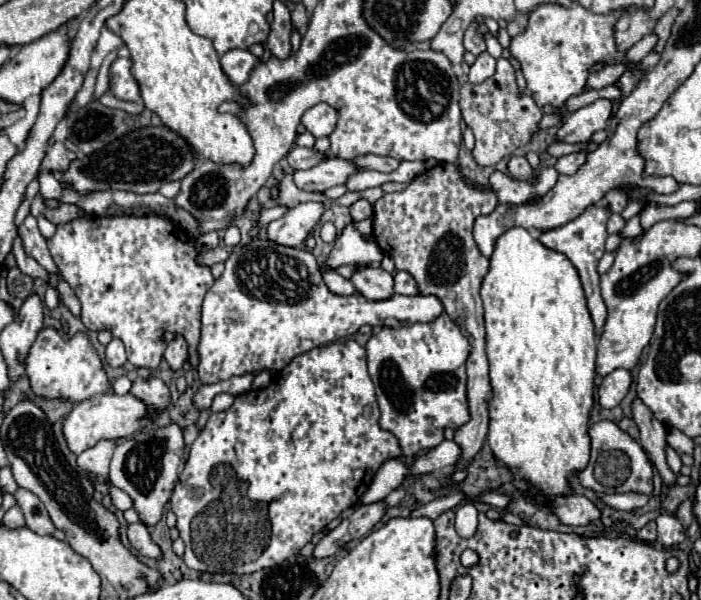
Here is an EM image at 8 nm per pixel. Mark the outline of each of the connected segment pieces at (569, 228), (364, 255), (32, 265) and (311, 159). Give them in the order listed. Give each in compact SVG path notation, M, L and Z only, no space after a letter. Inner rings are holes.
M593 204L583 214L579 214L577 218L573 218L571 222L563 224L563 226L557 226L557 228L551 228L551 230L545 230L545 232L539 232L539 236L537 236L541 244L545 244L551 250L563 252L573 262L573 266L577 268L579 278L581 278L581 284L583 284L583 290L585 290L587 306L589 306L589 312L591 312L591 318L593 318L593 324L595 324L595 332L597 334L603 332L603 324L605 324L605 318L607 318L607 308L605 308L605 302L603 302L601 292L599 292L597 262L599 262L599 258L605 252L605 238L607 238L605 224L607 224L609 216L611 216L611 210L607 206L599 208L599 206Z
M349 222L341 236L335 242L333 252L327 258L329 268L337 268L343 264L369 264L373 260L381 260L383 252L377 248L375 242L365 242L363 236L357 232L355 222Z
M17 238L17 240L13 242L13 256L15 256L17 266L21 268L21 272L29 274L31 278L43 278L45 282L49 280L49 272L47 272L45 268L41 268L41 266L31 258L31 256L27 256L27 254L25 254L21 238Z
M293 146L287 154L287 162L293 170L307 170L307 168L313 168L317 166L319 162L323 160L323 156L319 152L315 152L313 148L299 148L299 146Z

